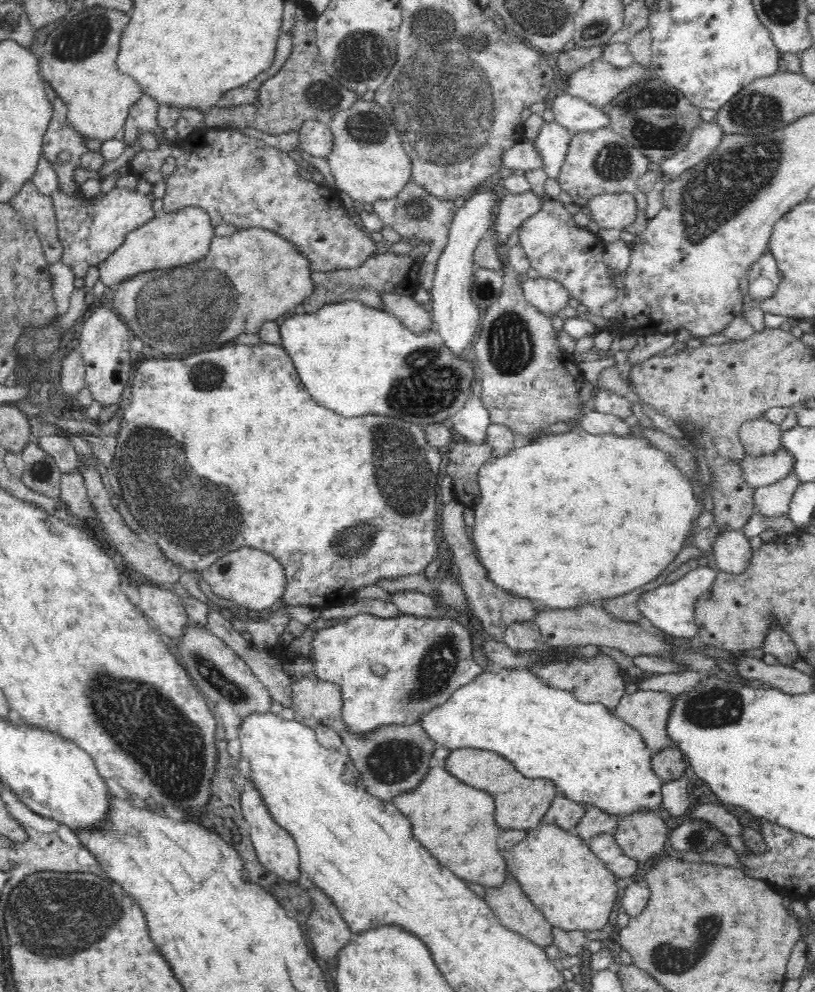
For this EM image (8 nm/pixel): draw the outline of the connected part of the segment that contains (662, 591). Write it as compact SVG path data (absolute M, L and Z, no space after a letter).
M712 566L696 567L672 584L665 583L644 592L637 601L637 607L644 617L645 624L654 625L669 636L697 639L698 625L694 622L694 602L702 596L702 592L710 590L715 572L716 568Z

